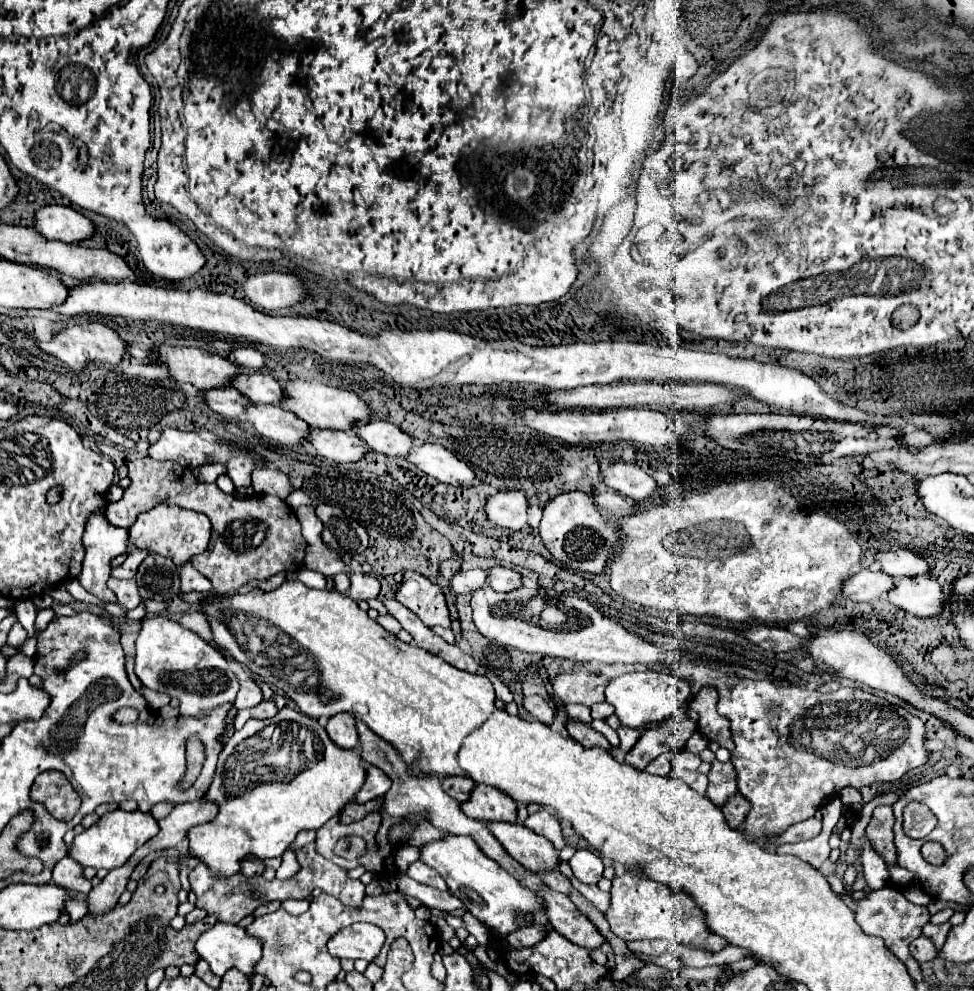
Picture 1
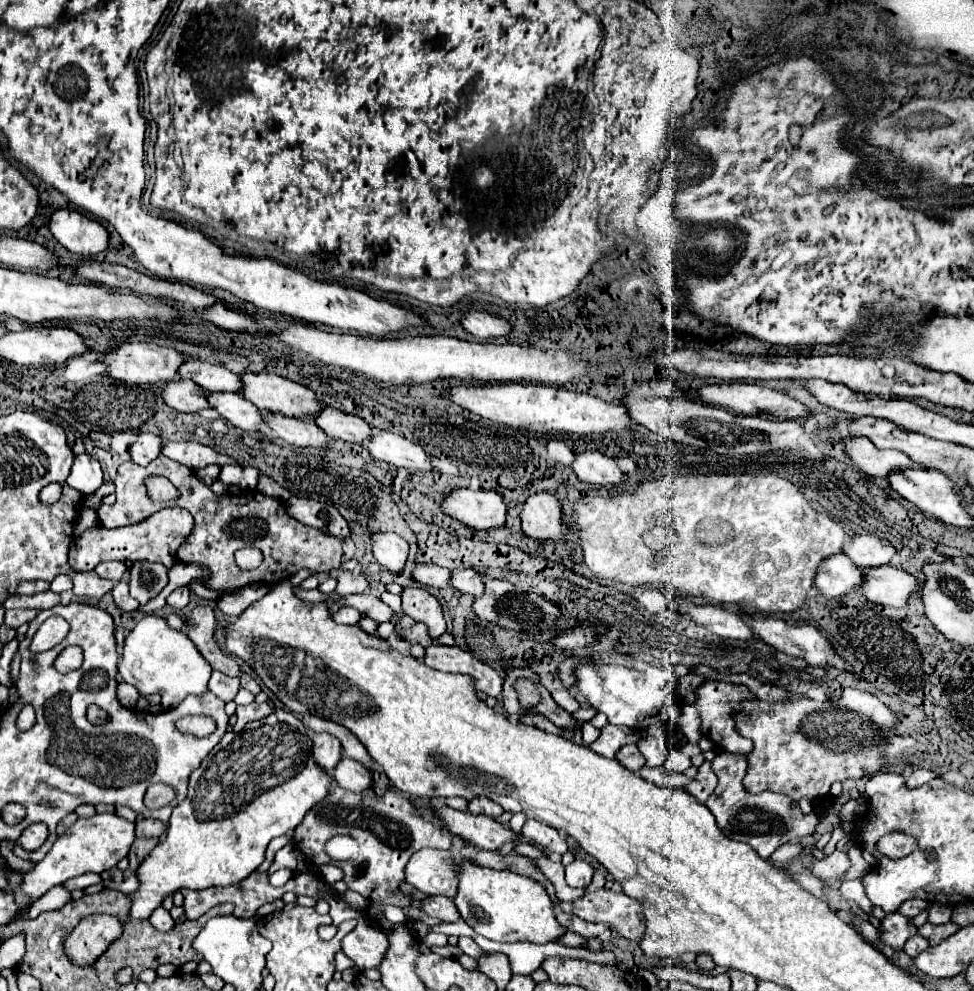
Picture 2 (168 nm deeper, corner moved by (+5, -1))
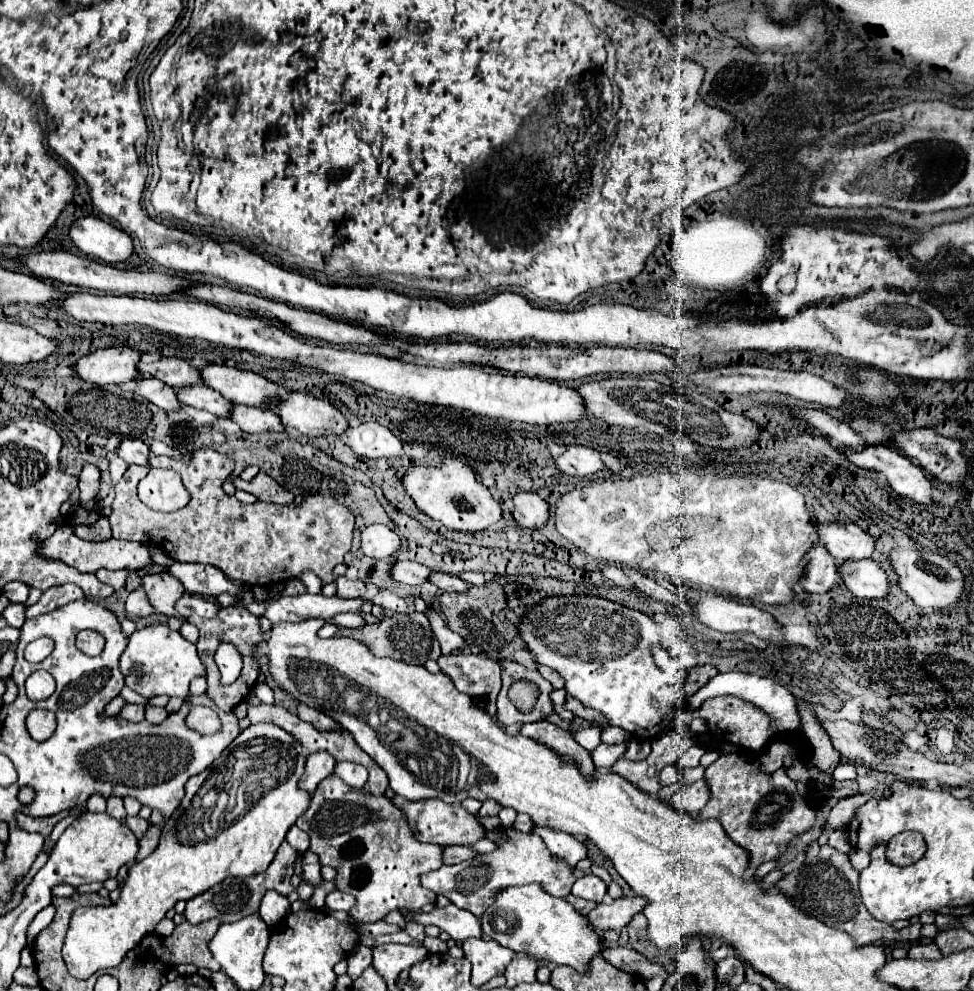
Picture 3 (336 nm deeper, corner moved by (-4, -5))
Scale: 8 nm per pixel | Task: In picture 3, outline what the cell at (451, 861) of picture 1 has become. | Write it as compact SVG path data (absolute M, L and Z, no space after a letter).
M534 883L500 889L494 897L494 905L480 917L480 925L484 935L498 941L502 947L514 949L516 953L530 953L556 965L570 965L578 971L586 971L590 959L604 949L600 943L602 939L588 927L584 915L566 899L552 897Z

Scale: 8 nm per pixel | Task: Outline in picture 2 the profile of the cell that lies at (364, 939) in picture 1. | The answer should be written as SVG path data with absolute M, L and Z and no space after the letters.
M365 919L359 921L357 927L343 937L341 949L349 959L355 961L355 965L361 971L377 969L385 959L385 953L389 949L389 939L379 925Z

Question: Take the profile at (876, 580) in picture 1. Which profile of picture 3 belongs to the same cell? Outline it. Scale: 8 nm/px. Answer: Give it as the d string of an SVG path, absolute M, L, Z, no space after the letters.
M816 545L806 553L806 573L800 579L800 585L808 593L828 593L842 585L840 565L822 545Z

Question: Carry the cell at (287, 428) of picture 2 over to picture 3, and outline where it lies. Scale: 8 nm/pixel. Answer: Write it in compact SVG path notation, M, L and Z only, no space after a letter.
M234 405L230 419L238 423L246 433L286 433L286 427L282 425L282 421L278 421L278 415L270 409Z

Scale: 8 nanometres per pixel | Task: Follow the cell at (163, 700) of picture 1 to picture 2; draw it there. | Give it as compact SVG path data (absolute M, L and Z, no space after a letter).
M121 681L121 683L117 685L117 701L119 701L123 707L133 709L135 703L137 703L137 699L139 699L139 693L137 693L129 683Z

